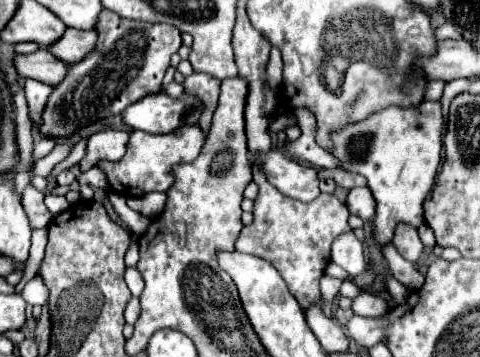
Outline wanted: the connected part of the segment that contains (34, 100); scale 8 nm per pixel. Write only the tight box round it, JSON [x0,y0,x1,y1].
[24,80,52,122]

